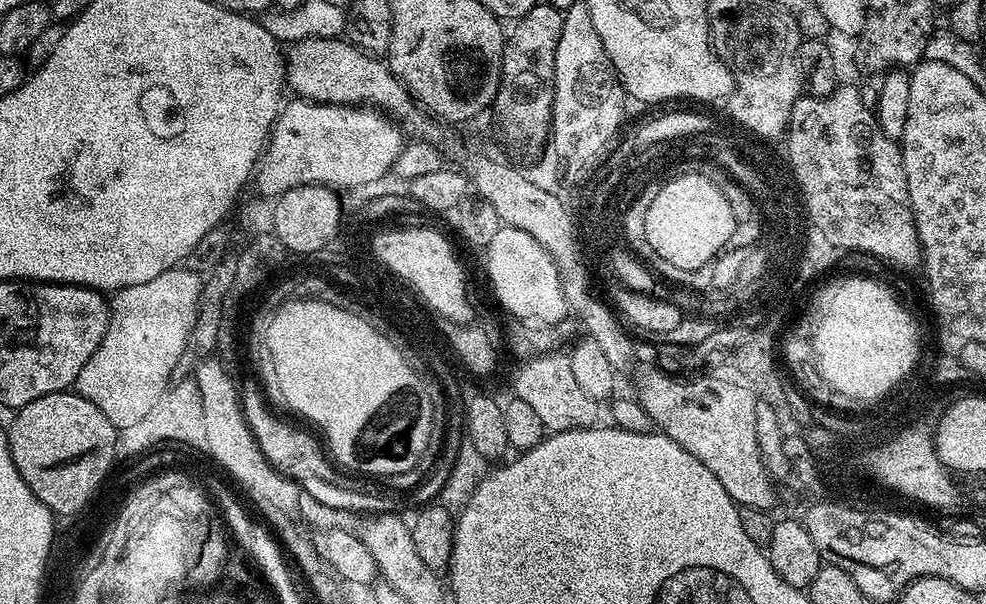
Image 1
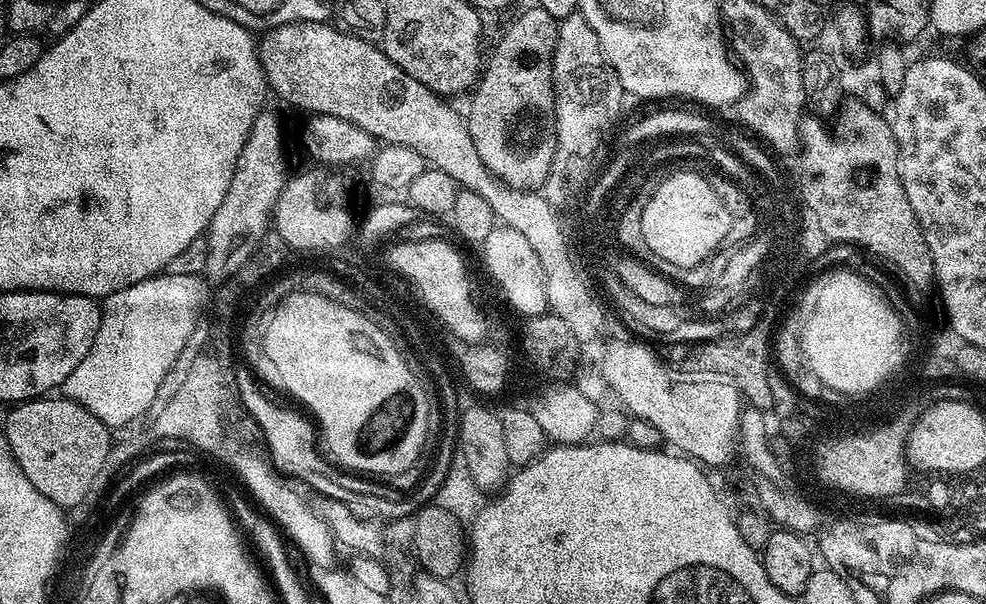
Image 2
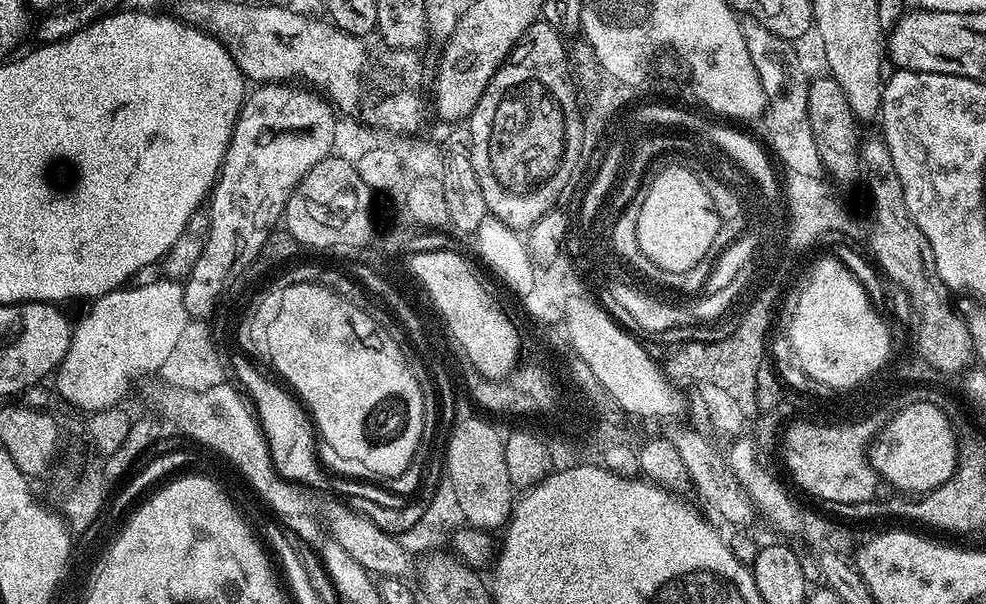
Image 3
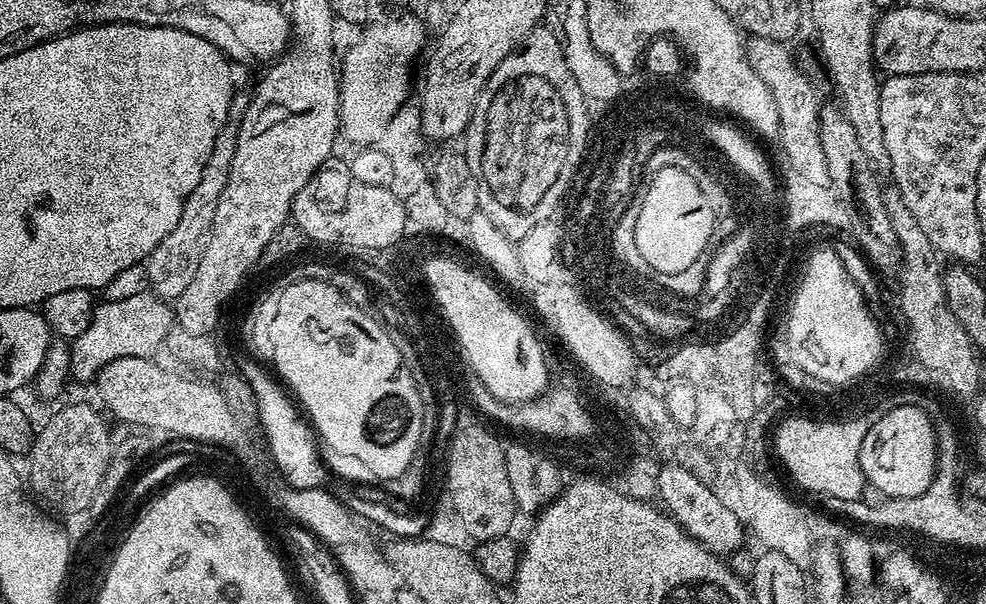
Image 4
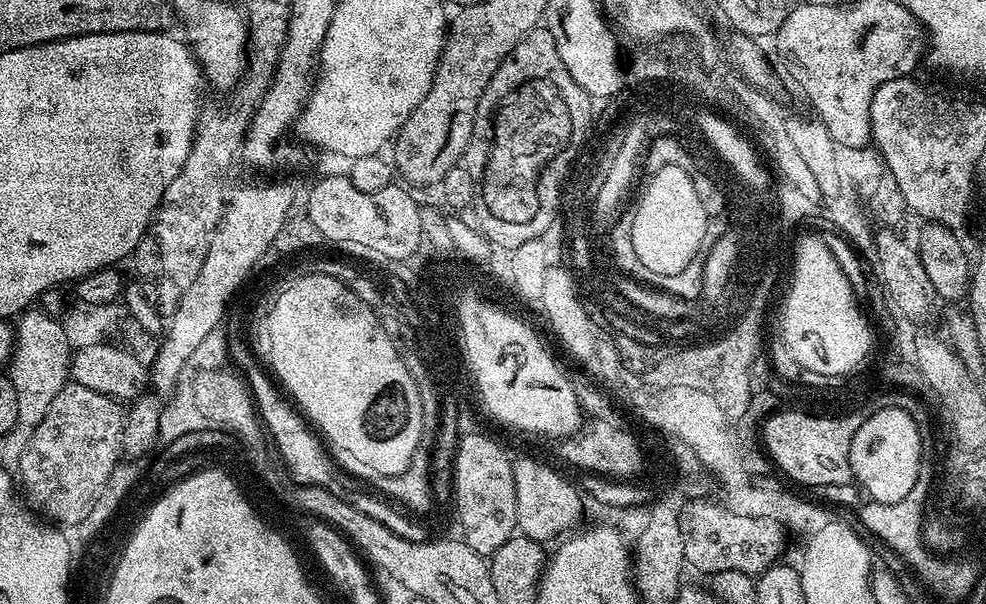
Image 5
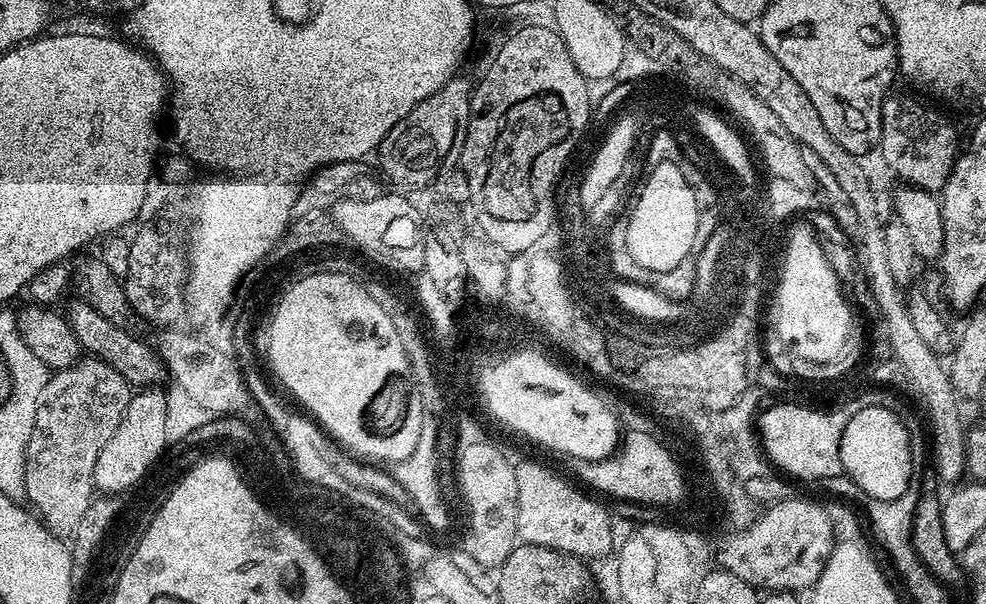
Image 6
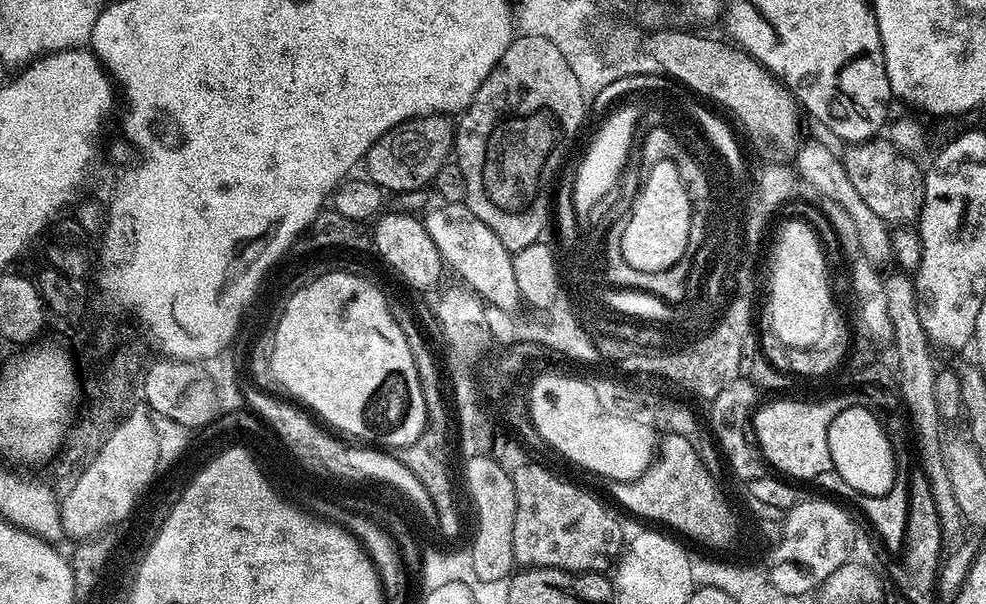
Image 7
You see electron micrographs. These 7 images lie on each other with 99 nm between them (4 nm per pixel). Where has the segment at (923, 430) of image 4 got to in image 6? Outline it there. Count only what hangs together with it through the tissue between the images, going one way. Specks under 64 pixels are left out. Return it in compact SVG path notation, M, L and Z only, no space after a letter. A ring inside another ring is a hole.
M870 406L859 410L846 422L846 430L842 430L840 443L842 454L843 475L849 476L870 498L893 500L900 497L910 486L911 454L910 442L902 422L882 406Z

